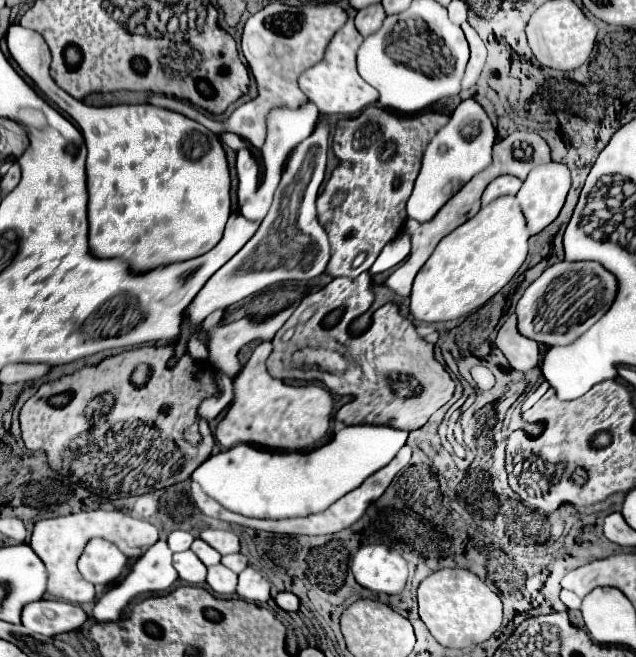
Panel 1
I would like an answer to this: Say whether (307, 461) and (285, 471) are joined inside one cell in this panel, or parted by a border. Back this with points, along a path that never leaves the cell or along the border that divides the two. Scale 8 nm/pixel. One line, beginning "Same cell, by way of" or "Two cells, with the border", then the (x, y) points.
Same cell, by way of (296, 465)

